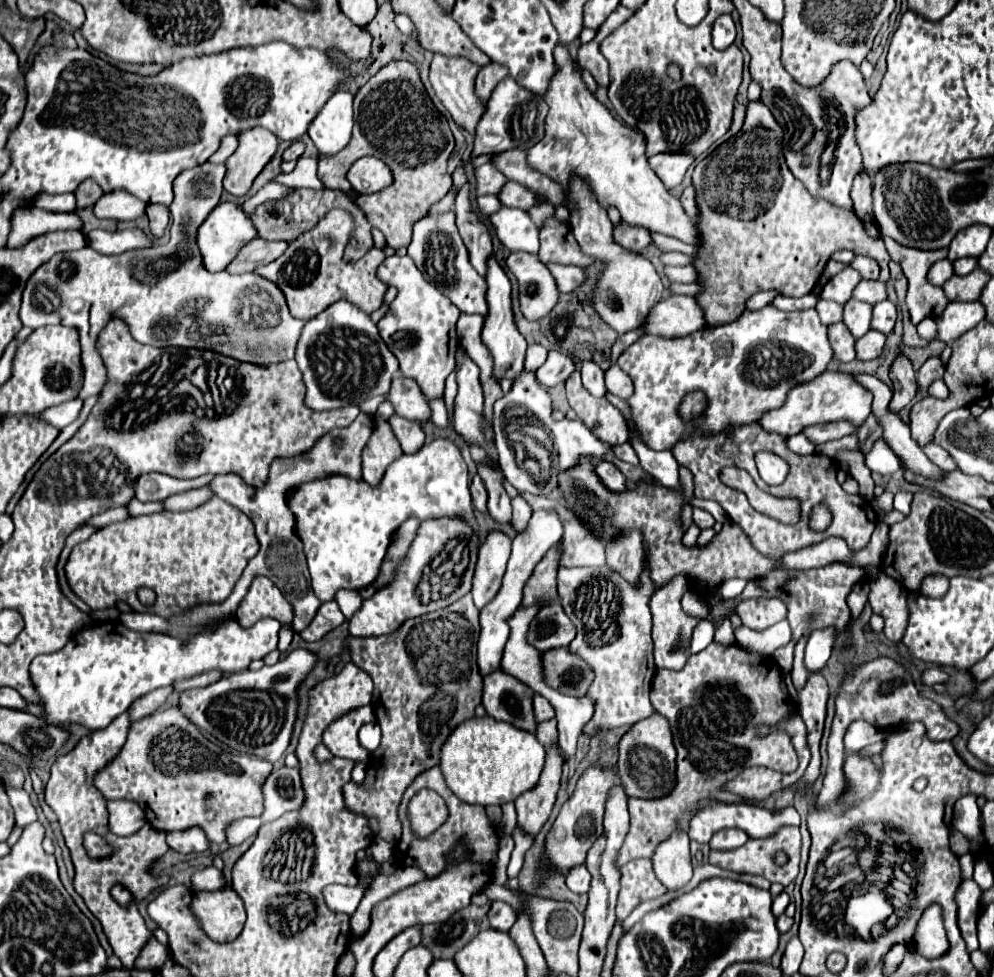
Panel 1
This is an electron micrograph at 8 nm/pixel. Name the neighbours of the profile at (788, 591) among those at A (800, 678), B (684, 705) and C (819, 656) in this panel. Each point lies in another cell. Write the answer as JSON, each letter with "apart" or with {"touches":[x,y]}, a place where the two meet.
{"A":{"touches":[793,650]},"B":{"touches":[777,664]},"C":{"touches":[825,626]}}

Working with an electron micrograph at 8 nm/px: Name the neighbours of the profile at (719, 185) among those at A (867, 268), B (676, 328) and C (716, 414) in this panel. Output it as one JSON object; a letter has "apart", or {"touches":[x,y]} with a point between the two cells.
{"A":{"touches":[873,259]},"B":{"touches":[702,308]},"C":{"touches":[726,322]}}

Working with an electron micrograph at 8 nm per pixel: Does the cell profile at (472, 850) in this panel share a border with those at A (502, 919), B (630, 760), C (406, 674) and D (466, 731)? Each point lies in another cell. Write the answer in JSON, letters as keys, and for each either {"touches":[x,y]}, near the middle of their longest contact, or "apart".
{"A":"apart","B":"apart","C":{"touches":[401,799]},"D":{"touches":[454,792]}}

